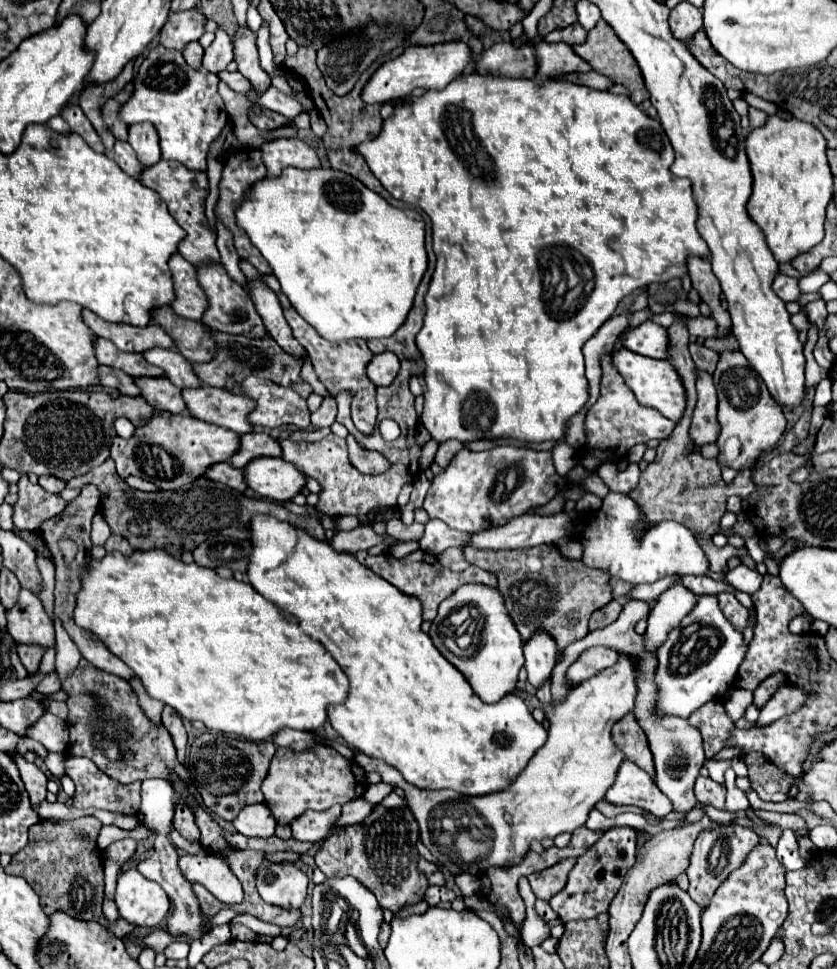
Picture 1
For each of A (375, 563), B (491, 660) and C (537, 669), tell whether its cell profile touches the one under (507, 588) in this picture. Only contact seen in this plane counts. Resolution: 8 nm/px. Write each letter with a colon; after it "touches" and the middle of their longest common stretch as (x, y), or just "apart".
A: touches (487, 570)
B: touches (510, 613)
C: touches (546, 632)

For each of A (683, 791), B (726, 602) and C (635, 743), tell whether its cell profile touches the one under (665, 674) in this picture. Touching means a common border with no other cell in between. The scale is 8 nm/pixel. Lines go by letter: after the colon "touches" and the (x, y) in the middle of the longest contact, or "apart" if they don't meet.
A: touches (654, 700)
B: touches (726, 617)
C: apart

